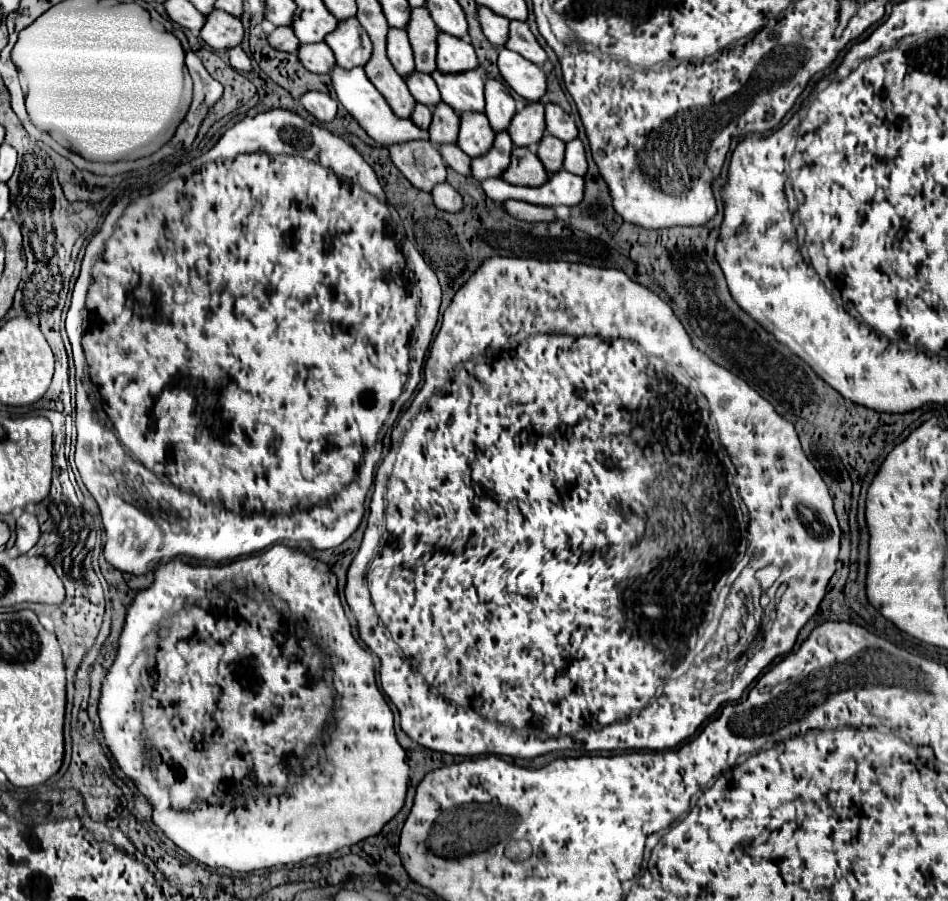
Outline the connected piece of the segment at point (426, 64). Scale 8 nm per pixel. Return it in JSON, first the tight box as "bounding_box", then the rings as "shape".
{"bounding_box":[407,7,439,73],"shape":[[[413,7],[411,9],[407,33],[409,33],[409,43],[413,47],[417,71],[433,73],[437,69],[435,53],[437,53],[439,29],[433,23],[433,19],[425,7]]]}

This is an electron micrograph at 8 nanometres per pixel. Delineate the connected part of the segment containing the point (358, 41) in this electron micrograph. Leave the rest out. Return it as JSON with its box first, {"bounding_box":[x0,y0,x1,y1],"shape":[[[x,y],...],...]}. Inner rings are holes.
{"bounding_box":[325,19,371,67],"shape":[[[357,19],[339,21],[337,31],[329,33],[325,43],[333,49],[337,65],[341,67],[365,65],[371,57],[371,41]]]}

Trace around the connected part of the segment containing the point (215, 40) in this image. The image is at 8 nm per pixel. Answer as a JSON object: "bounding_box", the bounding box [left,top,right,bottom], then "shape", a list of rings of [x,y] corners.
{"bounding_box":[199,9,243,49],"shape":[[[213,9],[209,15],[205,15],[205,27],[201,27],[199,37],[213,49],[229,49],[241,43],[243,25],[237,17],[221,9]]]}

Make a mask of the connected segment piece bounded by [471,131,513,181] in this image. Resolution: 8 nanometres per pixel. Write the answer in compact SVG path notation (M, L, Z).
M507 131L495 133L493 147L485 155L481 155L481 159L471 159L471 177L475 177L477 181L483 181L487 177L499 177L509 165L511 149L513 141L509 133Z

